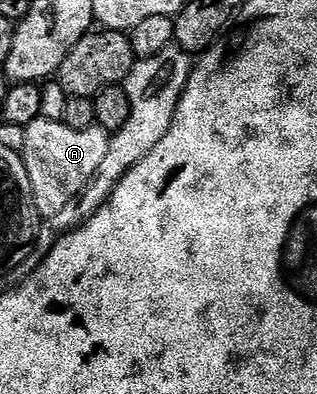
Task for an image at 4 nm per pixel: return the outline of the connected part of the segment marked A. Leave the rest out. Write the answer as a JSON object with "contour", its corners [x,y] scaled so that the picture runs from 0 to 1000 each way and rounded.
{"contour":[[[120,299],[76,317],[82,348],[63,383],[66,409],[79,416],[91,454],[91,492],[117,528],[120,551],[151,553],[186,543],[274,462],[312,431],[312,411],[338,391],[347,338],[322,325],[287,322],[237,330],[192,305]]]}

